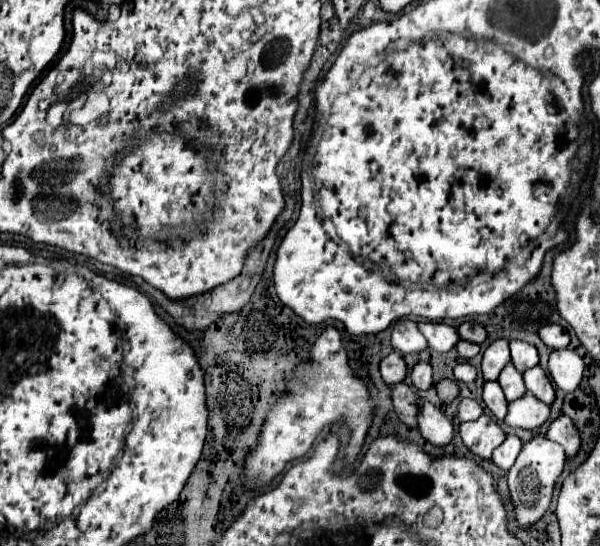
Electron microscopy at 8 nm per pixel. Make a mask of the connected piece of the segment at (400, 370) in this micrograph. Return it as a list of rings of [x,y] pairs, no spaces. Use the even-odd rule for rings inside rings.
[[[395,351],[381,359],[379,369],[381,369],[381,377],[383,377],[383,381],[387,385],[401,383],[405,379],[405,375],[407,375],[407,365],[405,365],[403,357],[399,353],[395,353]]]

